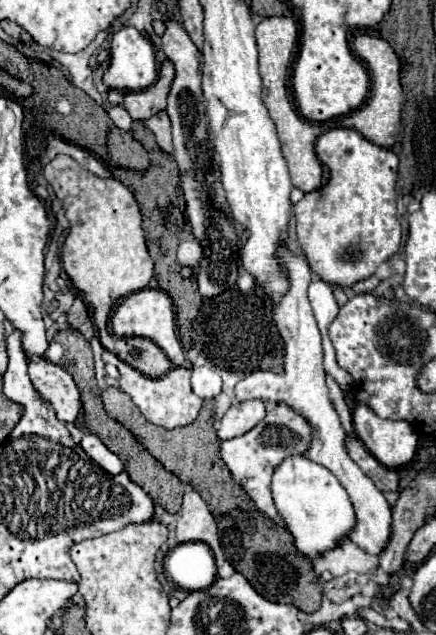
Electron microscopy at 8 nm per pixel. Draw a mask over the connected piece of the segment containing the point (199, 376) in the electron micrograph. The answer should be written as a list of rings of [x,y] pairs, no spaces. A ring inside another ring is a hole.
[[[202,366],[202,368],[192,368],[192,390],[196,396],[202,400],[216,398],[222,390],[222,380],[220,374]]]

